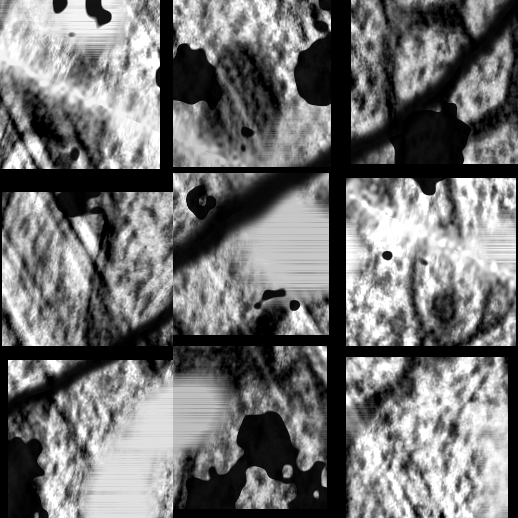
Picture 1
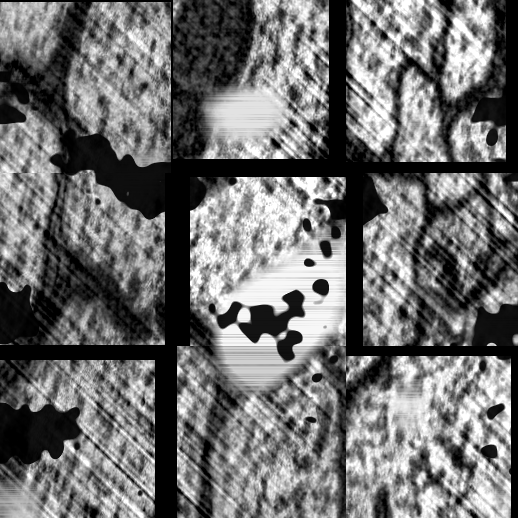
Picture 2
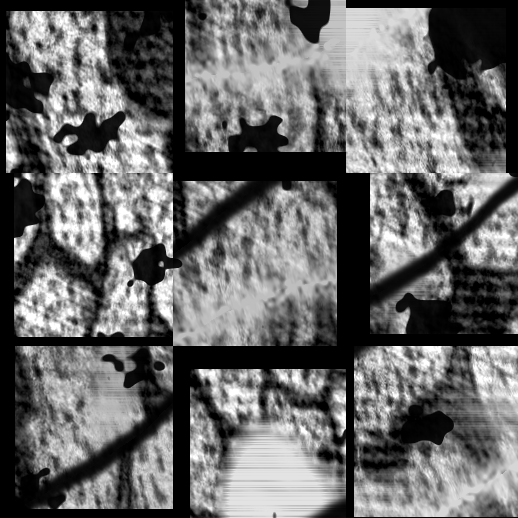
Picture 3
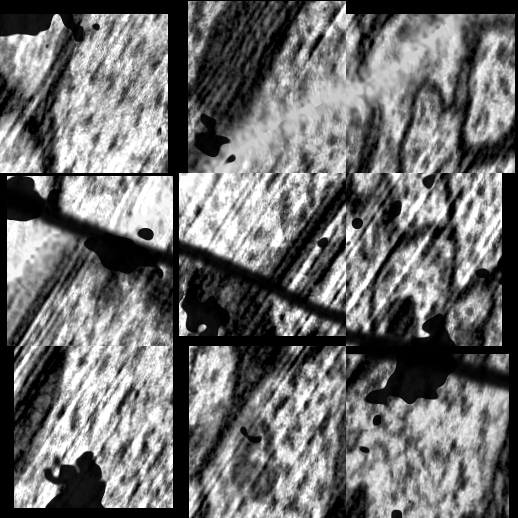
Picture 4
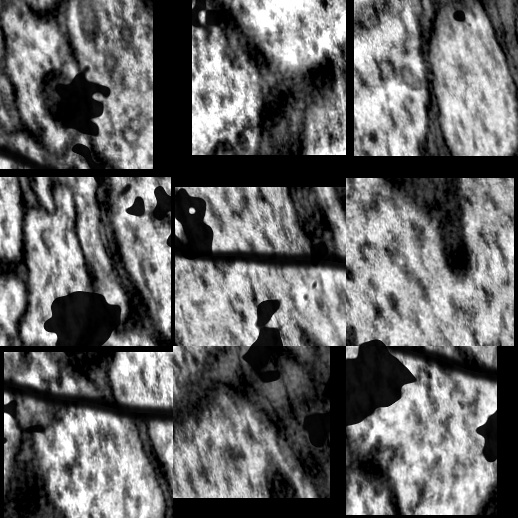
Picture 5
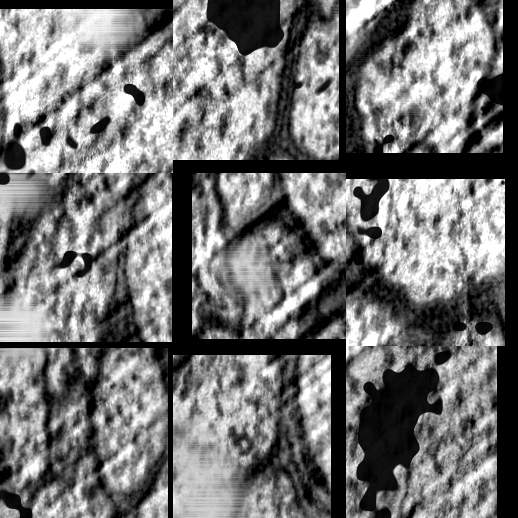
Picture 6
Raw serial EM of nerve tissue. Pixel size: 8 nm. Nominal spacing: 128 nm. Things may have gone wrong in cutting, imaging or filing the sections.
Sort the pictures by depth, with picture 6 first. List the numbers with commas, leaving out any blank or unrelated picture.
6, 5, 4, 3, 2, 1

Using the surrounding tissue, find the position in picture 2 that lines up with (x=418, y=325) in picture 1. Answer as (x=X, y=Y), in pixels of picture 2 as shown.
(x=431, y=298)

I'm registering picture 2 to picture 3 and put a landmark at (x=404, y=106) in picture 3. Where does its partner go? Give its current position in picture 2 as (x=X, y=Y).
(x=62, y=467)

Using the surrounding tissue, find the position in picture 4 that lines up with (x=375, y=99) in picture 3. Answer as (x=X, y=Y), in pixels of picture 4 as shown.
(x=122, y=444)

